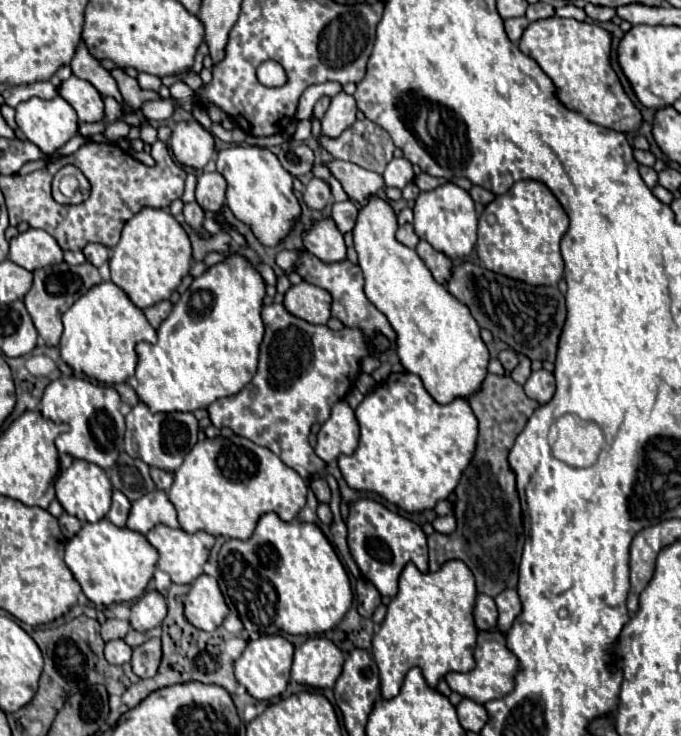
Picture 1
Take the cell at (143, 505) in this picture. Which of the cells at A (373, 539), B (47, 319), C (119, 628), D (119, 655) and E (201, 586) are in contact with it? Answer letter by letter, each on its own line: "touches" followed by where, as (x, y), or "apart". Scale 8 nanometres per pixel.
A: apart
B: apart
C: apart
D: apart
E: apart

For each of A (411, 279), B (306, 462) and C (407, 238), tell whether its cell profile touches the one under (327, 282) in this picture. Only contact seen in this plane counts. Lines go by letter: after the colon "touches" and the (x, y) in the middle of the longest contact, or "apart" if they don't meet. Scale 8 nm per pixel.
A: touches (374, 304)
B: touches (372, 334)
C: apart

